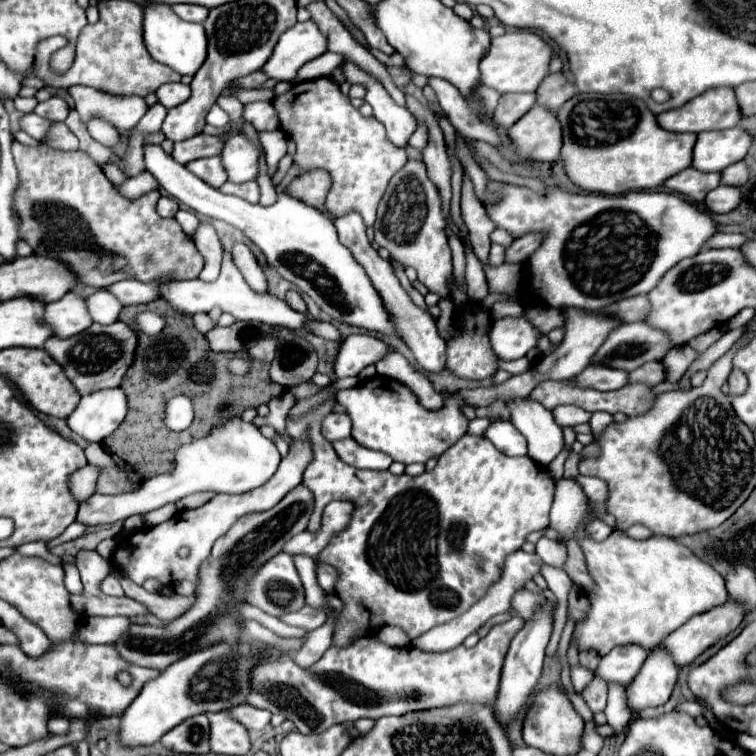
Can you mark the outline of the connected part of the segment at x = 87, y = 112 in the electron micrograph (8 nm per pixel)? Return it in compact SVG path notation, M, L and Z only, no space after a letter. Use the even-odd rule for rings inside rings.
M72 86L68 88L70 98L76 104L80 120L84 124L102 120L114 126L118 132L130 130L148 110L148 104L140 96L110 96L96 88Z

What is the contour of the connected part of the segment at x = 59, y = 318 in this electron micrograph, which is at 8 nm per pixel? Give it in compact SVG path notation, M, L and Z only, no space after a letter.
M68 292L64 298L56 302L46 304L44 320L48 322L52 334L56 334L58 338L70 338L74 334L80 334L92 324L84 298L72 292Z

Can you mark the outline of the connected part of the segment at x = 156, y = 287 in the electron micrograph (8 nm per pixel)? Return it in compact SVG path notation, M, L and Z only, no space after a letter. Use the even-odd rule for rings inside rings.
M122 280L122 282L108 286L106 290L114 294L122 302L122 306L130 306L130 304L148 304L160 298L160 284L162 282L144 284L138 280Z

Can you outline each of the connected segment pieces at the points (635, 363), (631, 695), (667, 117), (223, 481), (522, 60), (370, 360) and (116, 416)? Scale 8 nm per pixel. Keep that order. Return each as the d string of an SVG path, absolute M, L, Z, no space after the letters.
M632 322L632 324L620 324L618 328L614 328L606 342L598 348L598 352L592 356L590 364L596 364L596 366L608 366L608 368L616 368L616 370L626 370L626 372L632 372L636 370L638 366L646 364L646 362L652 362L652 360L662 360L666 356L666 352L672 348L674 344L670 342L670 338L660 332L660 330L654 330L650 328L648 324L644 322Z
M656 650L646 658L634 682L626 686L628 708L642 712L668 702L678 678L678 668L664 650Z
M712 88L676 110L656 116L660 128L668 132L704 132L734 128L740 120L734 88Z
M230 416L226 418L224 424L214 426L208 436L180 446L176 450L174 462L176 464L170 472L144 480L142 486L132 492L116 496L94 494L94 498L88 498L88 502L84 502L84 506L78 508L76 522L86 526L124 522L134 514L146 514L158 510L166 504L178 502L180 498L196 492L224 492L224 494L250 492L262 486L266 480L270 480L270 476L276 472L280 464L280 452L274 442L262 436L256 424L244 422L242 416Z
M516 30L504 36L492 38L488 54L480 62L480 84L488 86L500 94L508 92L534 92L544 76L548 74L548 62L552 58L552 48L534 32Z
M352 334L346 336L340 342L336 362L334 362L334 374L336 378L348 378L358 376L362 368L368 364L376 364L384 354L388 354L390 348L368 334Z
M122 388L100 390L80 400L78 408L68 416L68 428L88 442L102 442L120 426L126 410Z

